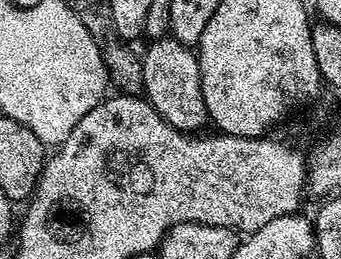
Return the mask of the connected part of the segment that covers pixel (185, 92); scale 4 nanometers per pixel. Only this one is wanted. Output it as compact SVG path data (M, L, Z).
M171 38L153 40L147 45L149 48L142 52L142 78L144 79L143 95L152 109L163 120L170 122L179 132L196 134L201 131L203 124L209 123L206 102L202 98L202 82L200 81L200 58L189 45Z

